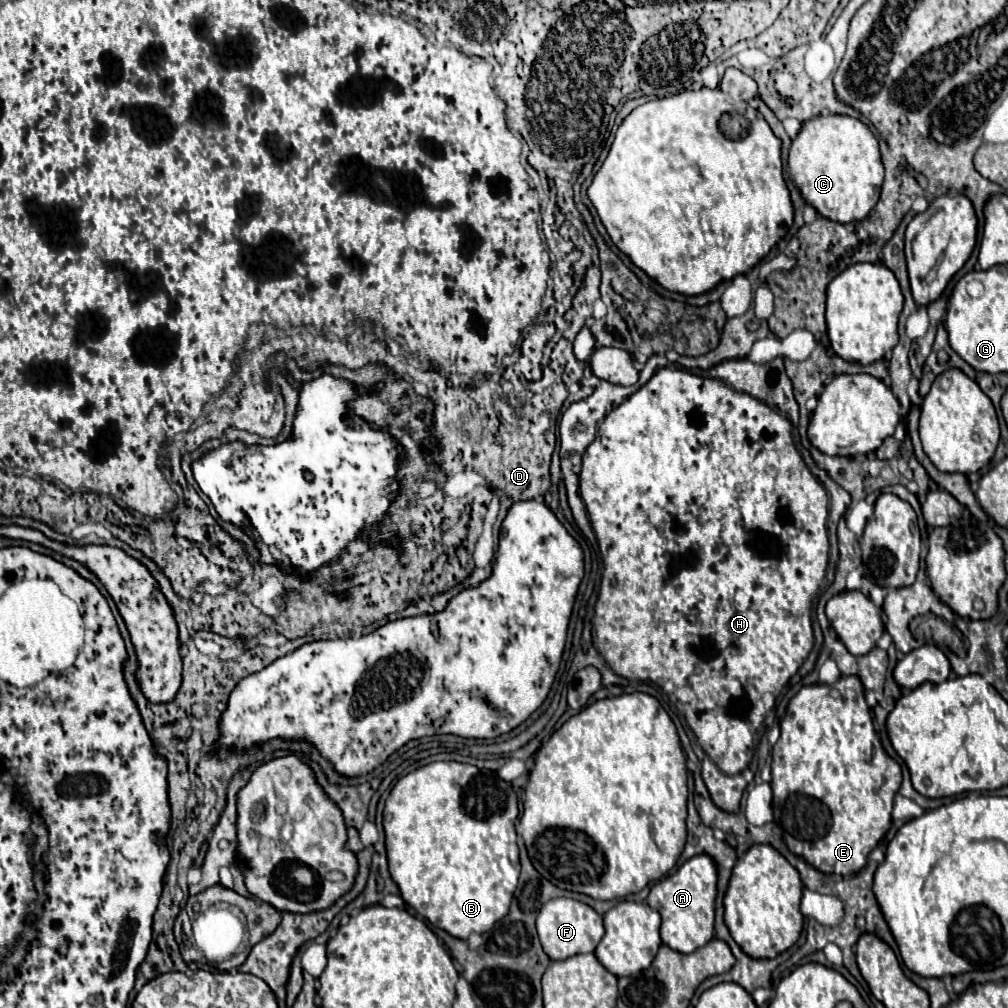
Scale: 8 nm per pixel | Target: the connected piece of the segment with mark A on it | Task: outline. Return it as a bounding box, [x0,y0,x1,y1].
[646,854,716,954]

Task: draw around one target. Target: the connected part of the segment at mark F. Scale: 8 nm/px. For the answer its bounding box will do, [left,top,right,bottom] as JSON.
[536,898,604,960]

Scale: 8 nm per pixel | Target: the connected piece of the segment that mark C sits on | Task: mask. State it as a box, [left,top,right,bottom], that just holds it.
[788,114,884,224]

